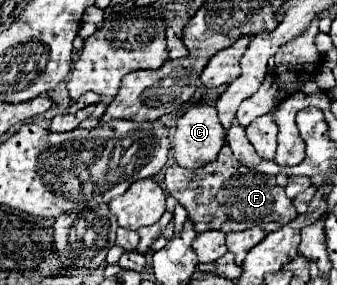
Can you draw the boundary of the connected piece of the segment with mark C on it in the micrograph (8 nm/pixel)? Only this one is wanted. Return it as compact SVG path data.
M196 105L180 119L174 133L174 159L180 167L198 169L214 161L226 145L226 131L210 105Z

